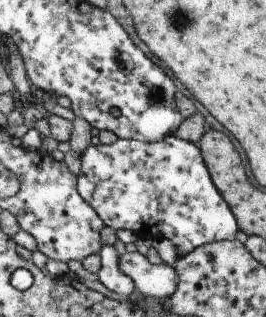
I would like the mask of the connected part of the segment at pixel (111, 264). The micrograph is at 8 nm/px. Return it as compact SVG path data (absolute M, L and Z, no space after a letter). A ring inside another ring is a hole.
M114 244L102 245L97 254L100 259L100 266L96 273L99 283L113 293L131 293L134 289L133 282L119 271L117 265L119 255Z

